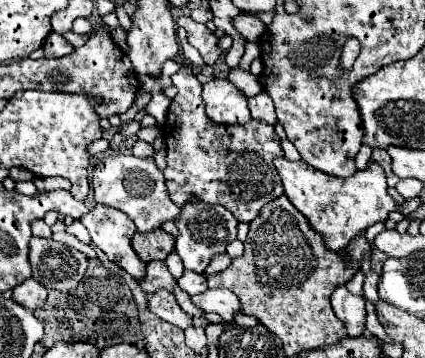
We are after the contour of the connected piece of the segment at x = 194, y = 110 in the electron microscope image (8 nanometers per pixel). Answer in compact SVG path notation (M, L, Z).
M182 68L180 72L176 72L172 76L172 84L178 88L178 94L170 104L168 120L166 120L168 164L164 168L166 186L172 202L182 206L188 202L190 194L196 194L206 204L222 204L226 210L230 210L236 216L236 220L250 222L252 218L256 218L256 214L264 204L284 194L280 174L272 164L276 156L282 156L282 148L278 144L274 126L260 120L250 120L246 124L232 124L232 126L214 124L204 112L204 100L200 96L202 84L198 82L198 78L192 74L190 68Z

